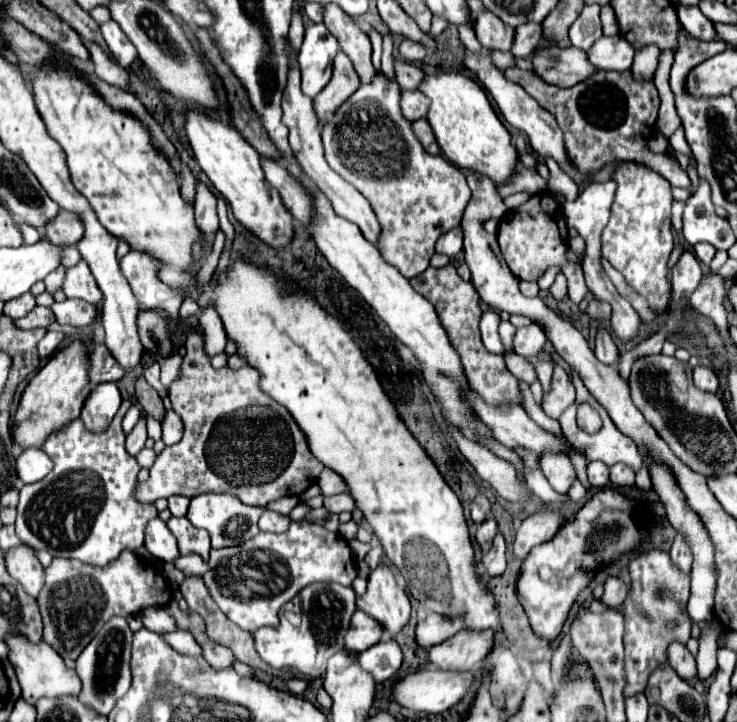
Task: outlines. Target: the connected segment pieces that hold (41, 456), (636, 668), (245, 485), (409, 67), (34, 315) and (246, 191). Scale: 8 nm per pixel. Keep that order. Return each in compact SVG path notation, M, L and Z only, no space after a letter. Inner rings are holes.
M25 449L17 459L17 475L23 483L37 483L51 473L53 461L43 449Z
M653 549L647 553L633 555L629 573L631 573L631 593L625 599L625 603L621 603L617 607L609 607L603 603L589 607L589 611L593 611L593 613L619 611L625 615L625 637L623 637L623 643L625 643L625 691L623 691L623 695L625 695L625 699L645 691L649 673L653 669L659 669L663 663L667 663L667 647L673 641L687 645L693 625L697 625L701 629L711 627L709 621L697 623L691 619L691 615L687 611L687 601L689 601L689 593L691 593L689 591L691 589L691 575L683 573L677 565L673 565L667 551ZM659 585L663 589L669 589L669 595L665 599L657 597ZM667 619L679 621L675 631L667 631L667 627L665 627Z
M189 331L185 347L187 355L181 367L181 379L175 381L169 389L173 411L183 419L185 435L177 445L165 447L157 455L149 479L135 487L135 499L139 499L141 503L155 503L157 499L167 499L171 495L185 495L191 499L201 493L229 493L239 497L245 505L265 507L269 501L285 495L299 495L307 487L311 487L325 465L311 453L307 437L299 429L291 413L261 389L259 371L255 371L253 367L213 369L211 357L205 353L205 335L201 331Z
M393 57L393 65L395 65L397 83L401 85L401 89L417 89L419 79L423 79L423 71L401 57Z
M35 307L25 317L15 319L15 325L19 329L35 329L35 327L49 327L53 321L55 321L55 317L51 315L49 307Z
M197 109L185 111L185 133L195 153L195 161L211 179L215 189L229 201L235 217L267 245L275 249L287 245L293 235L291 213L283 207L275 187L265 181L259 167L259 153L243 139L243 135L235 131L235 127L223 125L219 119L213 119Z

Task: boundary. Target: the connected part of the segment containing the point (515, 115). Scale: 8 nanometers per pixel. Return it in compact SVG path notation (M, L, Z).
M465 49L463 63L465 63L465 67L467 67L469 71L475 73L477 81L491 93L491 97L495 99L495 103L497 103L499 111L503 113L503 117L505 117L515 129L523 131L523 133L529 137L531 147L533 147L541 157L553 157L553 159L563 167L563 171L569 173L569 175L577 181L577 185L581 185L585 179L591 179L591 181L607 181L607 179L611 177L611 171L617 167L617 163L611 163L611 165L603 167L603 171L601 171L599 175L591 175L591 177L575 175L575 171L571 171L571 165L567 163L567 155L565 155L565 147L563 147L563 133L561 133L561 129L559 129L555 117L553 117L547 109L543 109L523 87L519 87L517 83L509 81L509 79L505 77L505 73L503 73L499 67L495 67L489 49L483 49L483 51L479 51L479 53L473 53L473 51Z

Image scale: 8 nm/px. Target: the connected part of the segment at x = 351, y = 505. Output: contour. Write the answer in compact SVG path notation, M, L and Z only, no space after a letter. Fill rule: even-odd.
M339 493L333 497L325 497L323 507L331 513L341 513L341 511L353 511L355 509L355 501L349 493Z

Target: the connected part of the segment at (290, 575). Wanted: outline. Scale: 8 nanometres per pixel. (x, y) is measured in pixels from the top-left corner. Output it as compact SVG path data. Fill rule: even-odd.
M291 521L289 529L285 533L259 533L253 539L245 541L239 547L229 547L229 549L211 549L211 559L209 559L209 571L203 575L205 587L209 589L209 595L213 601L219 605L219 609L241 629L253 633L255 629L263 625L279 625L279 609L283 603L291 601L301 589L305 589L311 583L331 583L339 581L341 585L351 585L353 579L357 577L357 561L355 555L345 541L343 535L331 533L321 525L309 523L309 521Z

